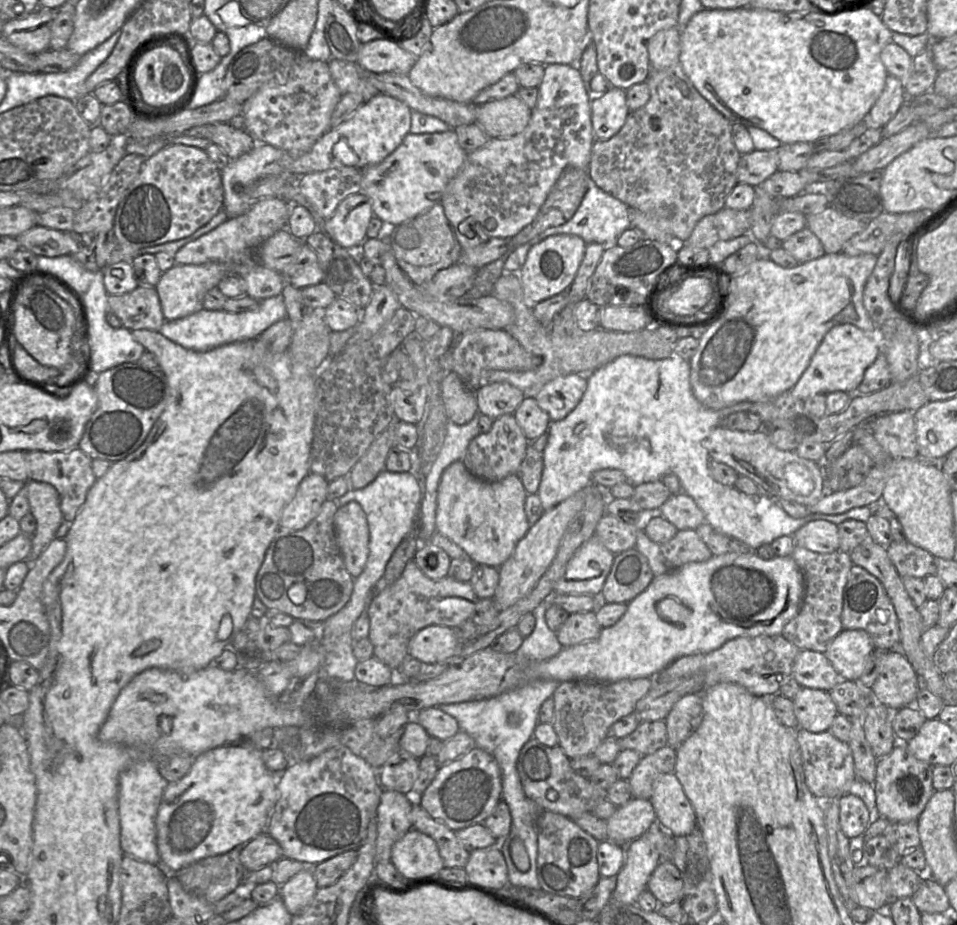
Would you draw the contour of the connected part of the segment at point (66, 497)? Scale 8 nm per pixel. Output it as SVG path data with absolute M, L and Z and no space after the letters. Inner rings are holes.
M78 447L63 452L26 451L28 479L52 485L60 498L64 522L72 523L97 478L92 471L92 459Z

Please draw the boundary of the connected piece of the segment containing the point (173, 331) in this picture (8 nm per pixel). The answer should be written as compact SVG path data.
M278 295L259 301L255 308L240 313L202 309L182 319L164 321L159 332L185 349L207 351L224 344L254 339L286 315L283 296Z

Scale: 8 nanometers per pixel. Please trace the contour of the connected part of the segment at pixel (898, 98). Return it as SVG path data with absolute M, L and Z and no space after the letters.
M888 75L883 92L864 119L866 126L881 129L895 116L905 102L906 94L903 81Z

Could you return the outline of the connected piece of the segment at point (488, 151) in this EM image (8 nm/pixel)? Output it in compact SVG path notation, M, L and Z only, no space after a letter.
M544 65L537 103L531 109L527 127L509 138L489 138L482 147L467 153L464 165L441 198L444 214L462 251L493 238L518 234L535 219L565 168L588 170L595 142L591 100L578 65Z

